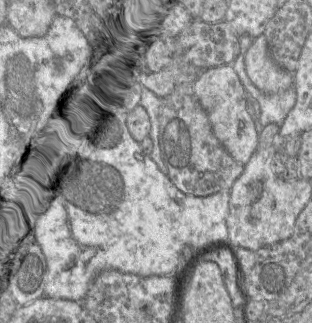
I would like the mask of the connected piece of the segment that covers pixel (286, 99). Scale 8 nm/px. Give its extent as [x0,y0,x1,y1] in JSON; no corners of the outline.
[232,36,296,127]

